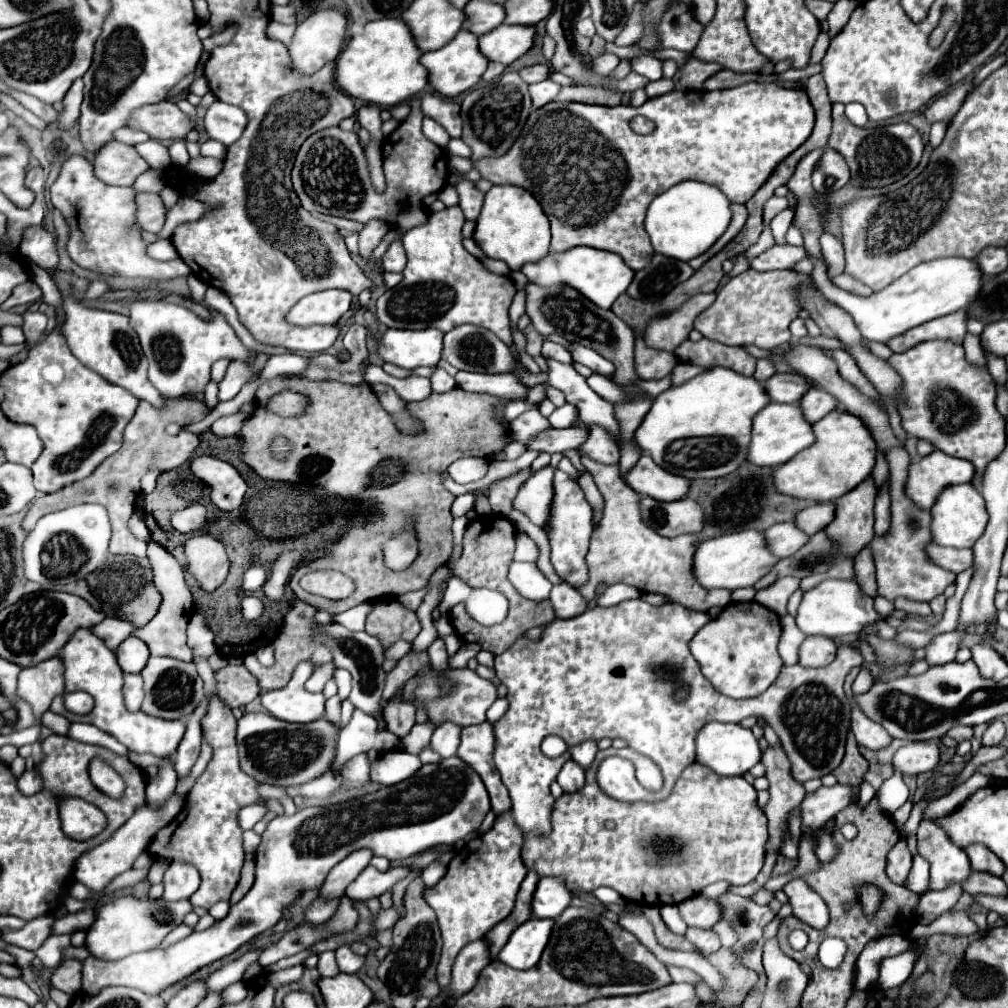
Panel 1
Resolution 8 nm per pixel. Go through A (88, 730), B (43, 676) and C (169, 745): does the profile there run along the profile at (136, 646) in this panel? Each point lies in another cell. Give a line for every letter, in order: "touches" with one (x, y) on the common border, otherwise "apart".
A: apart
B: apart
C: touches (117, 662)

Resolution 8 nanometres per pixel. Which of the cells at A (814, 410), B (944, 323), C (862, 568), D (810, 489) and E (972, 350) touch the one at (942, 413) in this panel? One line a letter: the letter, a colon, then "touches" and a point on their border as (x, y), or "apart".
A: apart
B: touches (929, 340)
C: apart
D: apart
E: touches (968, 361)

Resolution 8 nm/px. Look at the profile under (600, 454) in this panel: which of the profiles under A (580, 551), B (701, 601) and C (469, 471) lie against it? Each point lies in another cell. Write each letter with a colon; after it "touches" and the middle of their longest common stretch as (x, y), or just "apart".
A: apart
B: touches (597, 460)
C: apart

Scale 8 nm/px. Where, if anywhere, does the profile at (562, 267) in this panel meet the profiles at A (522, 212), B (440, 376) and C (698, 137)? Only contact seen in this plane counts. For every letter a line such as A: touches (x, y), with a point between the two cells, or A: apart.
A: touches (534, 261)
B: apart
C: touches (598, 248)

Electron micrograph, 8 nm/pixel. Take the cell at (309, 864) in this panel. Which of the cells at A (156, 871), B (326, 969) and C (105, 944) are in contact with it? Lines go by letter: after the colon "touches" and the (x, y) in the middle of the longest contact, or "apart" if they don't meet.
A: apart
B: apart
C: touches (125, 956)

